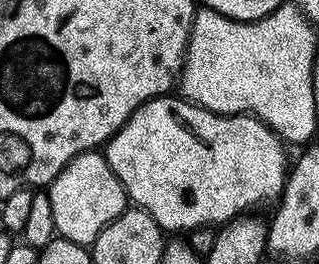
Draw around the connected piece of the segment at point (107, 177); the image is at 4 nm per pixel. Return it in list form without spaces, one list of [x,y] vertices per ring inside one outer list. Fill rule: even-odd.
[[[86,151],[78,154],[58,174],[56,180],[48,188],[48,193],[50,193],[50,212],[57,228],[55,231],[61,237],[72,240],[73,243],[78,243],[84,247],[93,245],[100,231],[128,208],[126,191],[118,180],[117,171],[111,163],[110,165],[108,164],[101,154],[99,151]]]

